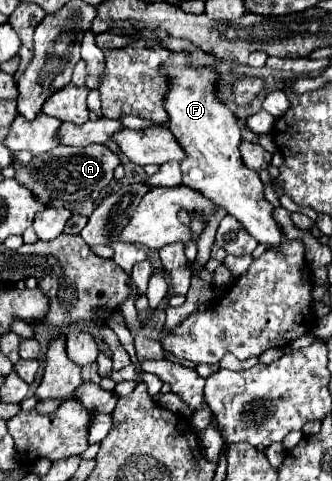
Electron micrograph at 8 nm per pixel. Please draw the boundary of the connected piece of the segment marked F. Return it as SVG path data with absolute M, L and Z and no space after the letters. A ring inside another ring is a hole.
M175 53L173 59L165 63L165 73L171 77L171 91L165 97L165 109L171 121L171 133L183 145L187 161L181 161L183 183L191 189L199 189L215 205L227 209L247 233L269 249L279 249L287 237L283 227L275 221L275 207L265 199L265 185L259 179L259 173L245 167L239 145L241 135L235 115L215 97L217 75L211 67L193 67L183 53Z

